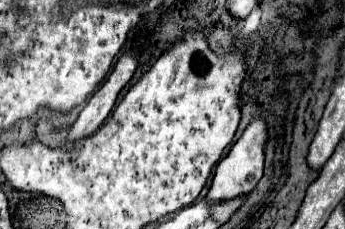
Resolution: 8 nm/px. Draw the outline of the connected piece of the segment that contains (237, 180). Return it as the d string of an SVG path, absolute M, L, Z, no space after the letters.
M255 118L247 126L243 136L231 146L229 154L217 164L211 188L209 188L207 196L205 196L207 202L239 198L243 194L249 194L255 188L255 184L263 176L263 144L265 144L265 140L267 140L267 126L265 126L265 122L261 118Z

